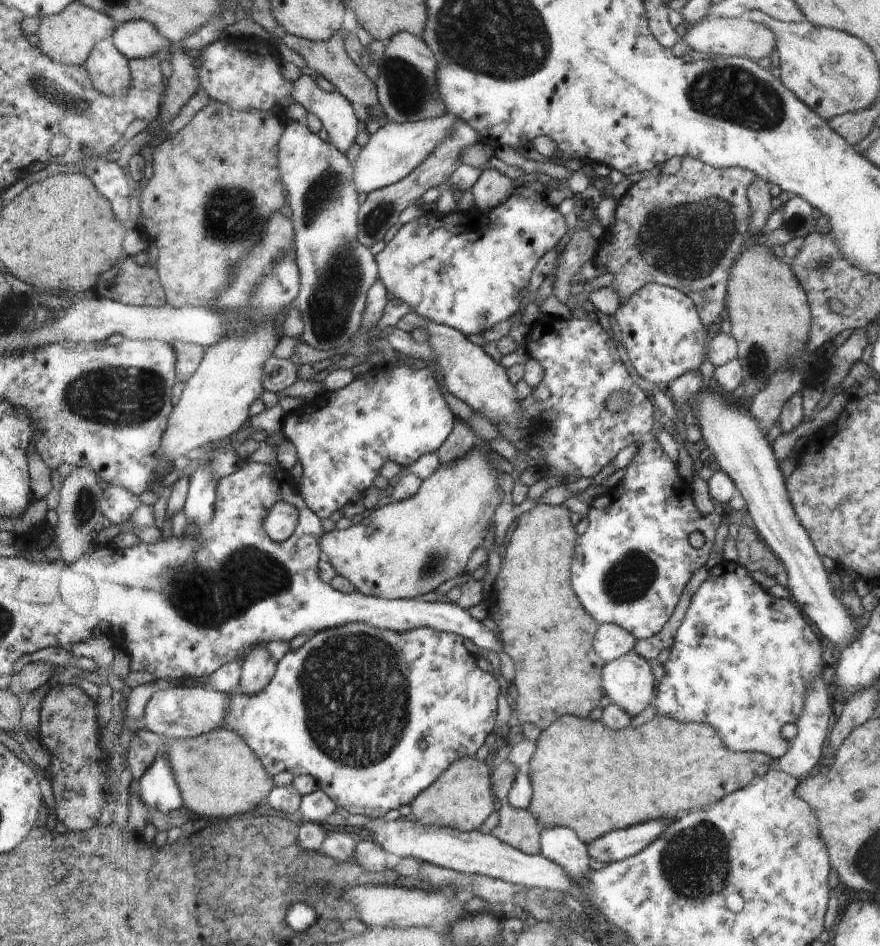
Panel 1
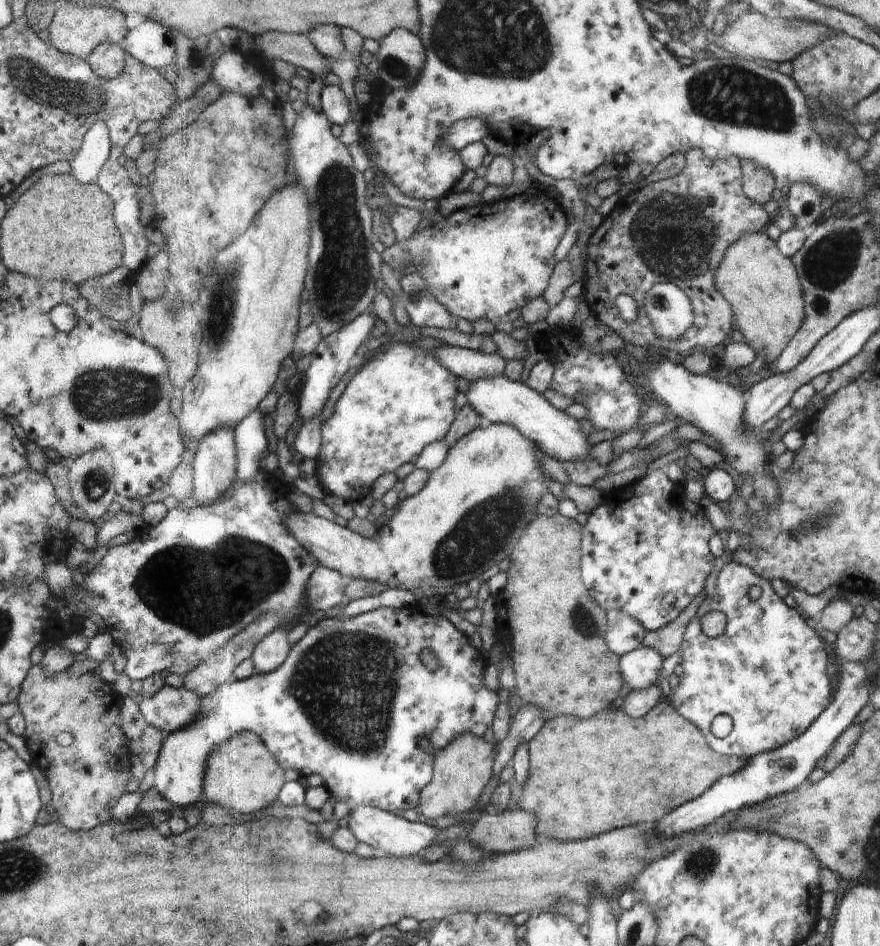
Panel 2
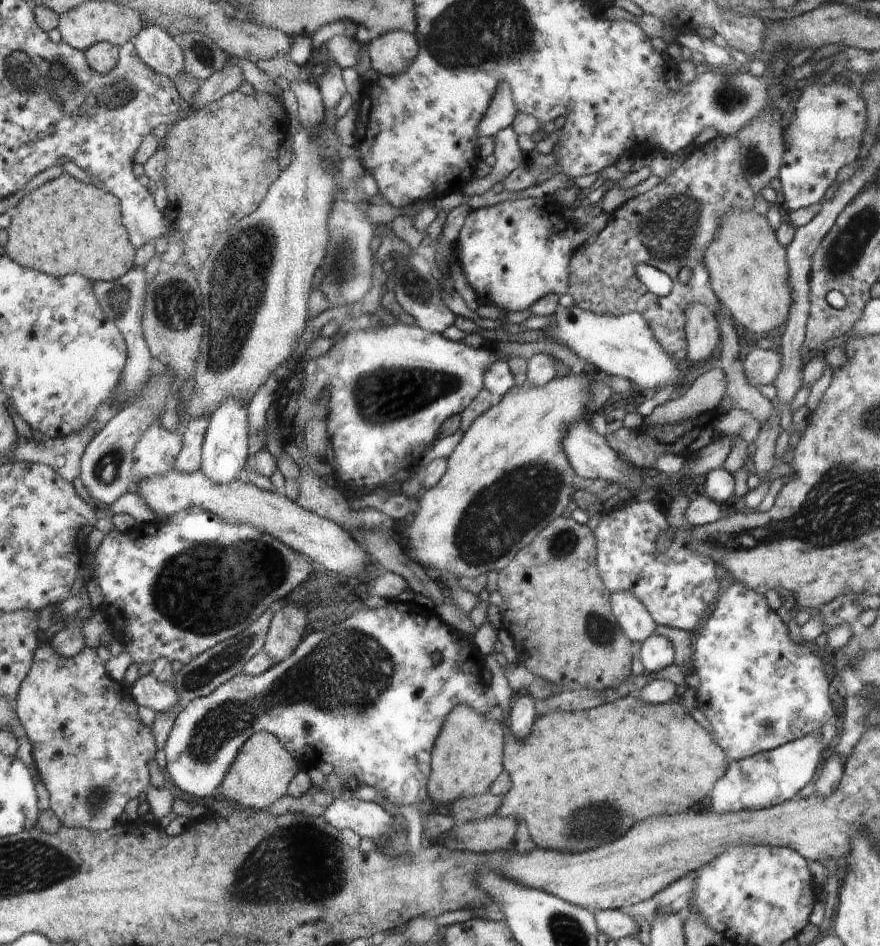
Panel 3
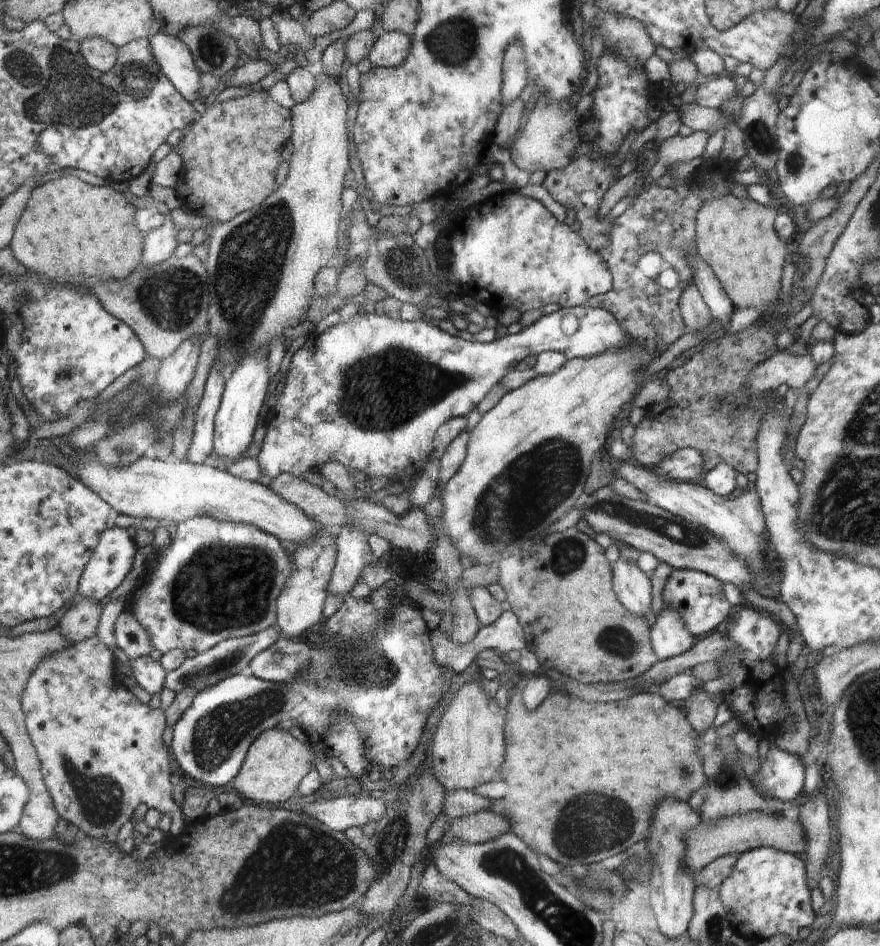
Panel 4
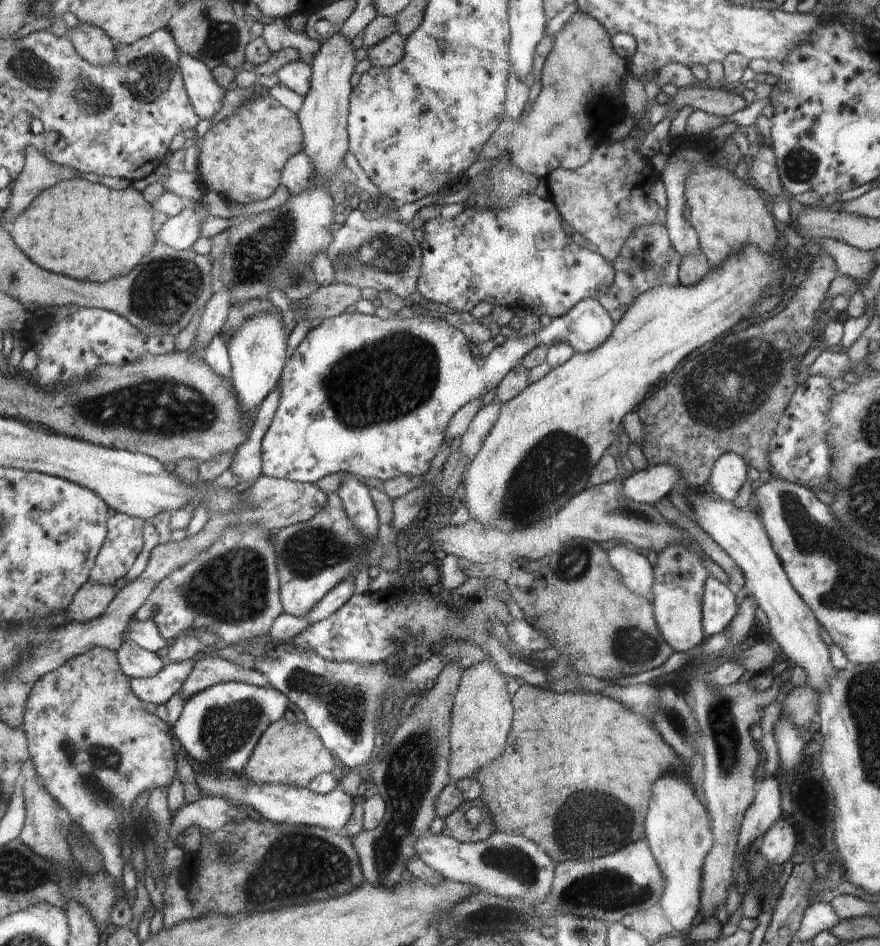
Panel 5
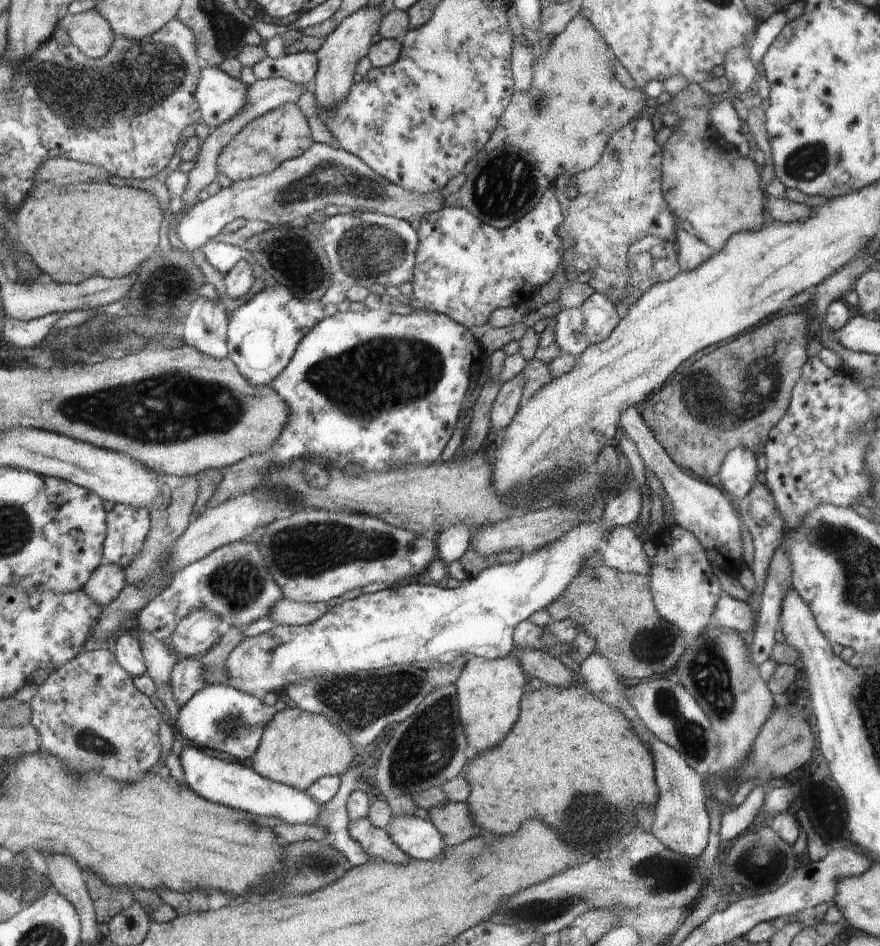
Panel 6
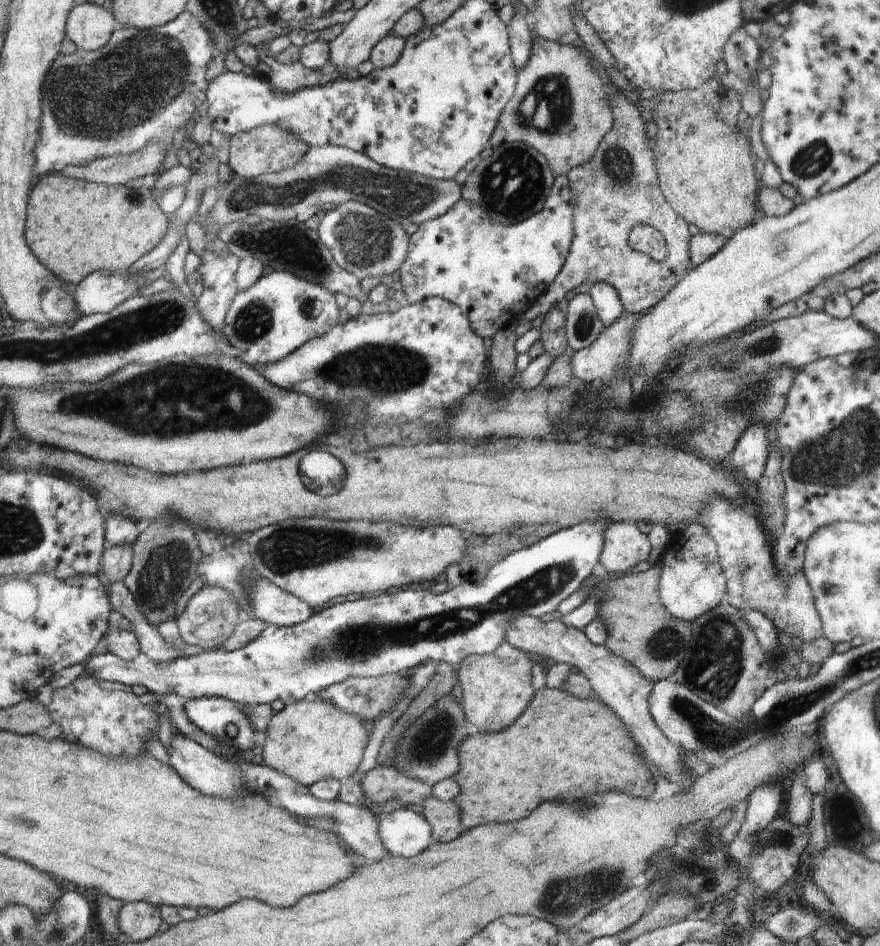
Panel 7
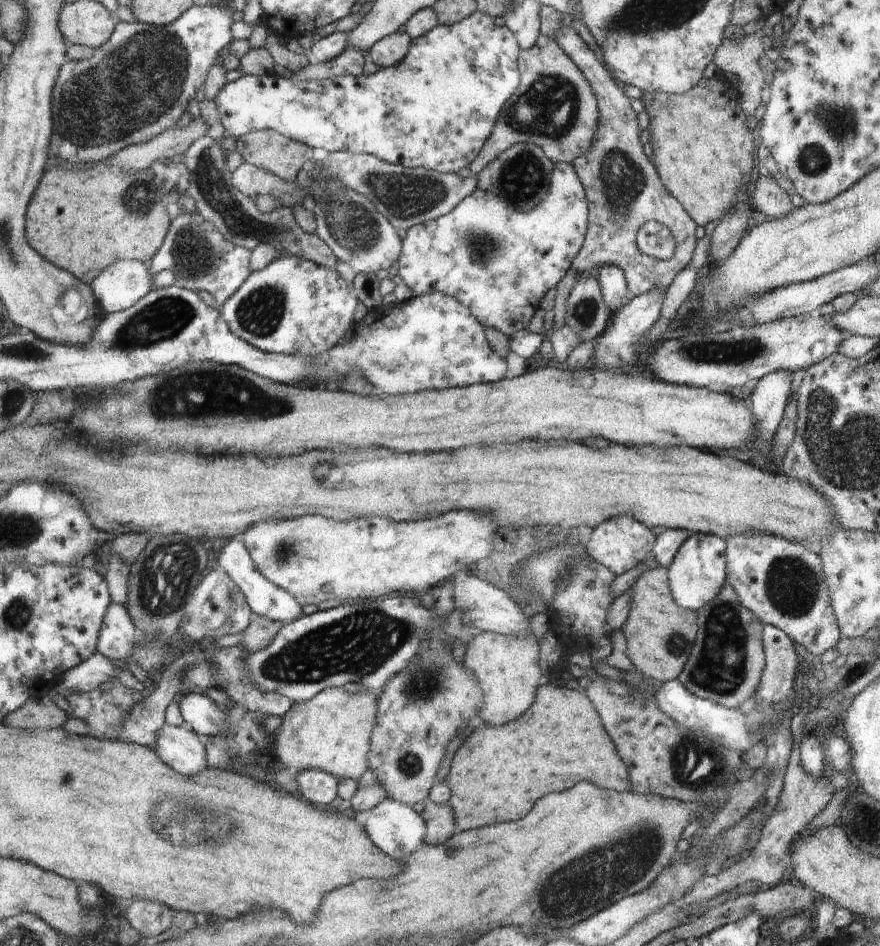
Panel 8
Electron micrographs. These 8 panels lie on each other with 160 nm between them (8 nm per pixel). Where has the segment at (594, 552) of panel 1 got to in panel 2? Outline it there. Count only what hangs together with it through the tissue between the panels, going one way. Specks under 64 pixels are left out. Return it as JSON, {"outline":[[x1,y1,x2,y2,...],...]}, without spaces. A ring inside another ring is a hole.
{"outline":[[665,468,648,472,648,474,644,474,643,478,636,480,632,485,621,489,615,488,606,492,602,502,600,502,600,506,593,512,590,512,588,523,584,526,582,561,579,563,580,570,582,571,583,584,588,588,588,592,595,599,595,602,605,612,622,610,624,614,628,614,636,622,640,622,640,626,644,626,646,632,659,630,672,622,702,590,705,590,706,579,710,575,715,563,715,557,709,550,709,541,714,534,716,534,714,524,710,522,710,518,706,516,700,503,692,502,692,500,687,498,683,484,670,480],[668,594,674,594,674,602,672,604,668,604,668,602,664,604,664,598]]}

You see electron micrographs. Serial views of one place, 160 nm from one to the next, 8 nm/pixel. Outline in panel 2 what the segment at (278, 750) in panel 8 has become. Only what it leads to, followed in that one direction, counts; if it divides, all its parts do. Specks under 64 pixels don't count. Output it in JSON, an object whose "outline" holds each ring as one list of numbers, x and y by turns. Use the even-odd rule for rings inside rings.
{"outline":[[249,731,237,733,227,742,216,746,208,758,206,768,201,799,205,804,217,804,229,812,240,814,250,814,270,806,288,781,286,771,268,752,262,740]]}

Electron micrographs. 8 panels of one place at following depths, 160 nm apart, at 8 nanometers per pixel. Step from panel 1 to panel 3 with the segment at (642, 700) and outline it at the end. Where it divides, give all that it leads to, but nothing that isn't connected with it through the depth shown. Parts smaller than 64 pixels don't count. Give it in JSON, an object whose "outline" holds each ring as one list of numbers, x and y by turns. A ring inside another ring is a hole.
{"outline":[[651,633,643,641,640,650,640,660,646,672,658,672,673,663,675,650,673,644,665,636]]}

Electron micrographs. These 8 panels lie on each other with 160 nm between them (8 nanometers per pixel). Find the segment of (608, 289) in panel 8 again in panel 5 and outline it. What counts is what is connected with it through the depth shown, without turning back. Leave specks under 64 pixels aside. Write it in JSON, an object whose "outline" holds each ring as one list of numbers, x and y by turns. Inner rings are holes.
{"outline":[[596,297,585,298,564,316,552,319,548,327,542,327,535,335,507,338,506,342,501,345,490,345,484,348,482,362,478,364,476,360,478,360,480,355,474,356,472,354,466,336,459,329,454,330,452,326,448,326,448,321,445,319,431,317,427,312,407,319,398,316,382,319,375,314,367,315,358,312,354,314,342,313,341,315,324,319,319,326,308,331,302,342,294,348,290,358,287,359,286,368,284,368,282,377,279,380,279,403,274,418,261,442,262,472,269,477,315,484,327,474,336,474,336,472,347,472,354,476,378,478,378,480,383,481,389,481,402,475,420,477,428,472,432,458,438,454,438,448,442,446,442,440,444,440,444,430,446,430,448,422,452,420,452,416,466,402,470,402,470,400,480,396,480,394,486,394,486,392,496,387,497,384,500,384,506,373,519,364,532,349,536,348,539,344,548,346,550,343,564,341,570,343,570,346,575,348,576,353,588,352,598,348,610,336,614,325,615,323,612,322,608,311,600,304]]}

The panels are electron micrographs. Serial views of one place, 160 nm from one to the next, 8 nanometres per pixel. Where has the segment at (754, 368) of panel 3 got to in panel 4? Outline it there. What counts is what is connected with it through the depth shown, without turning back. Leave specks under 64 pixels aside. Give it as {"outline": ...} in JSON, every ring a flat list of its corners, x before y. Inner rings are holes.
{"outline":[[778,352,758,365,747,377,747,389,755,393,774,391,780,384,803,389,808,380,816,374,817,364,811,354,794,356,788,352]]}

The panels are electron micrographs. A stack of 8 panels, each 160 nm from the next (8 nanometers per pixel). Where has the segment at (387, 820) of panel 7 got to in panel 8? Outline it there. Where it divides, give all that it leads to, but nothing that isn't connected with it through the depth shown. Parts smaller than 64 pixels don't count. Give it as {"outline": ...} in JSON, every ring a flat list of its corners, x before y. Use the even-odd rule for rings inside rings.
{"outline":[[386,798,379,802,371,811,366,824,363,826,371,841,384,851,387,855,396,860,405,860,414,853,416,846,423,841,426,834,426,822,416,814,410,805]]}

